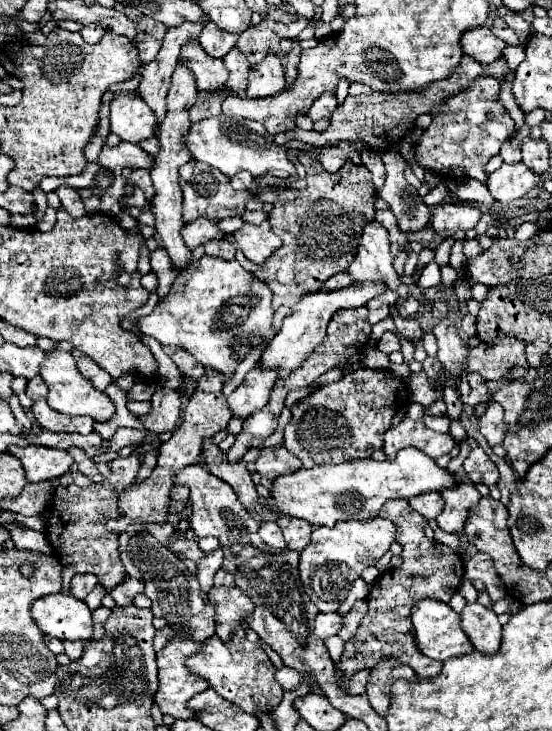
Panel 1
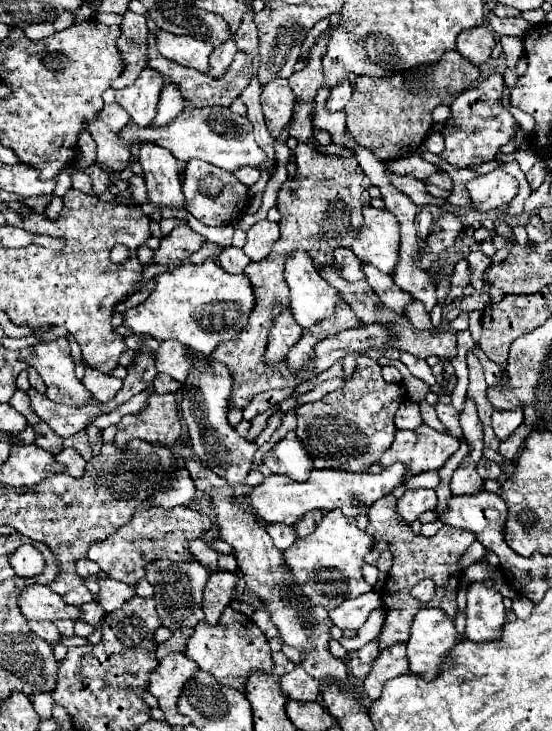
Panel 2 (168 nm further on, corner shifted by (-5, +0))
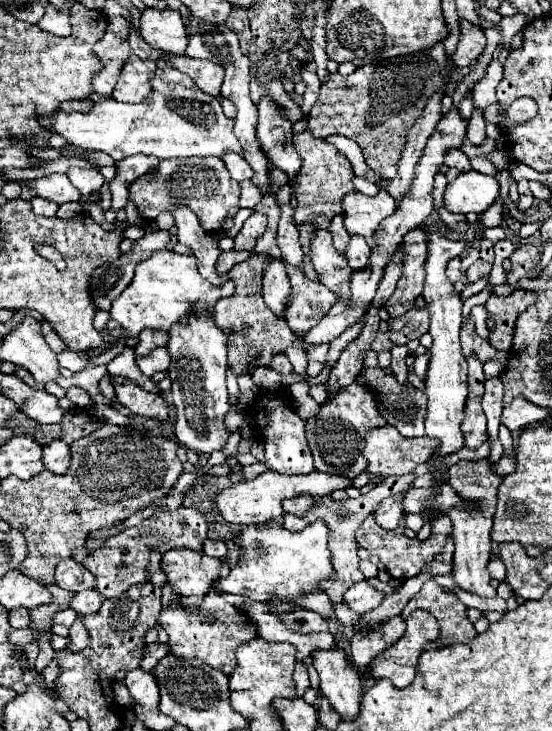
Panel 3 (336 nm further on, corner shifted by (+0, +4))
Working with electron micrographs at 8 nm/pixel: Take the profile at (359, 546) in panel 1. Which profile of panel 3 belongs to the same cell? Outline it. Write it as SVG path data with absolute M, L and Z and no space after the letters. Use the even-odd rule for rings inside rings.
M324 520L312 522L302 532L290 532L280 524L274 524L272 528L244 526L240 536L242 546L246 548L244 562L240 566L234 566L230 574L214 582L214 586L224 592L240 594L256 602L266 602L274 596L300 598L308 594L318 594L322 592L320 582L332 576L332 552L328 550L328 538L330 530L324 524ZM258 546L262 546L266 552L258 554Z

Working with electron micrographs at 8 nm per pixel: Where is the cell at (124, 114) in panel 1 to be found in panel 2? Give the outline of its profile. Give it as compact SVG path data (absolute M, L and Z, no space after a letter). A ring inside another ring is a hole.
M145 68L131 86L117 90L117 104L129 112L133 122L139 126L149 126L157 114L161 88L161 74L153 68Z

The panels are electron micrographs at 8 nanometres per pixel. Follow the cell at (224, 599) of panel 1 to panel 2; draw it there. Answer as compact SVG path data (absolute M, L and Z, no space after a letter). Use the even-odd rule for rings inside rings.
M215 572L209 576L203 590L203 612L209 624L217 624L221 612L229 606L233 588L237 584L237 576L231 572Z

